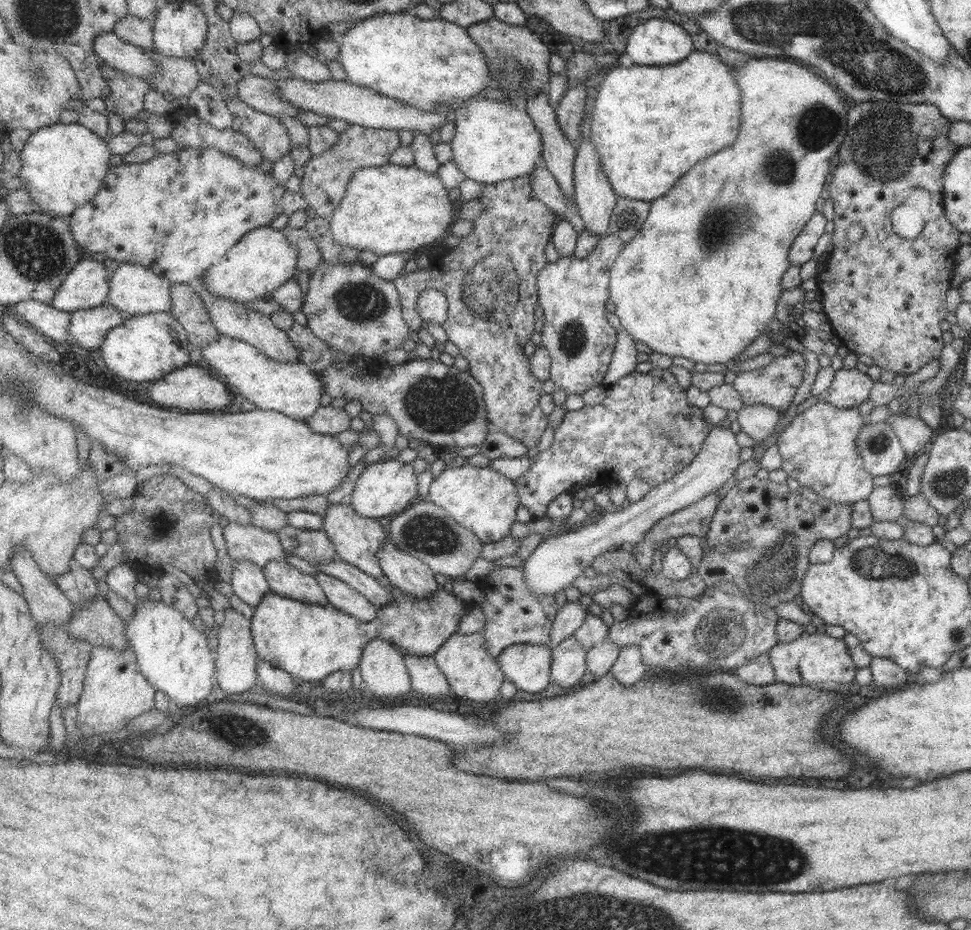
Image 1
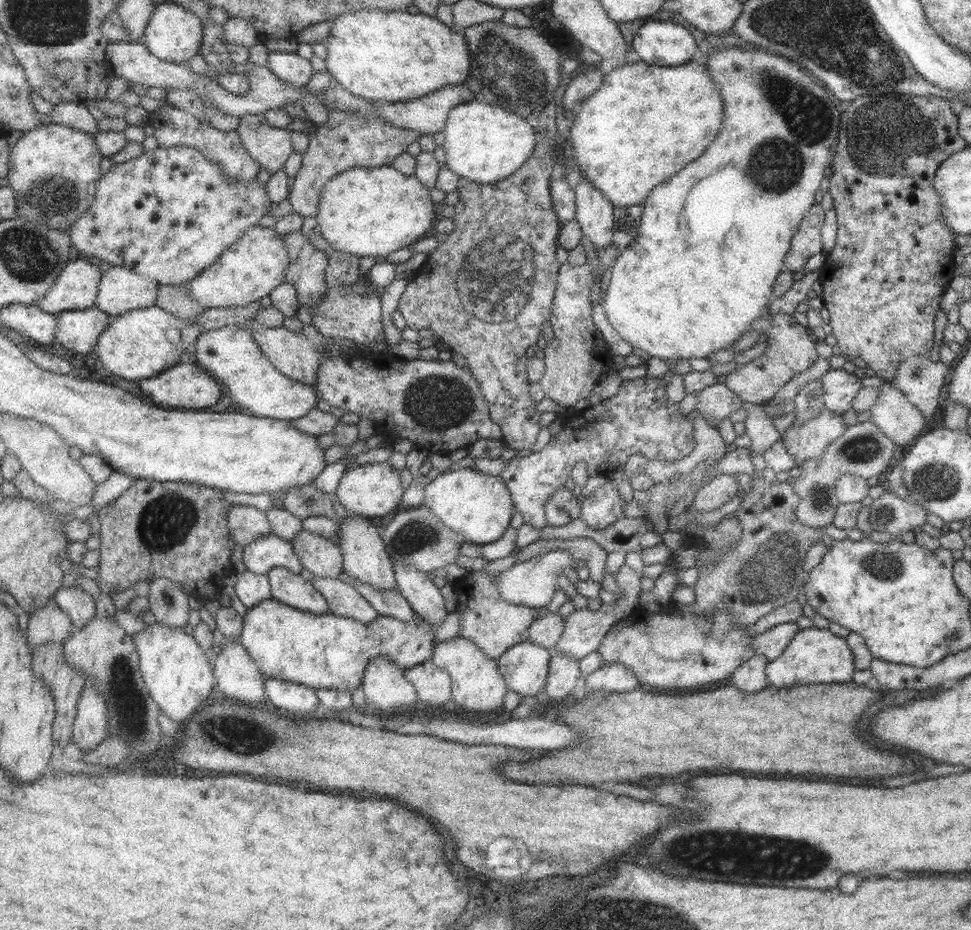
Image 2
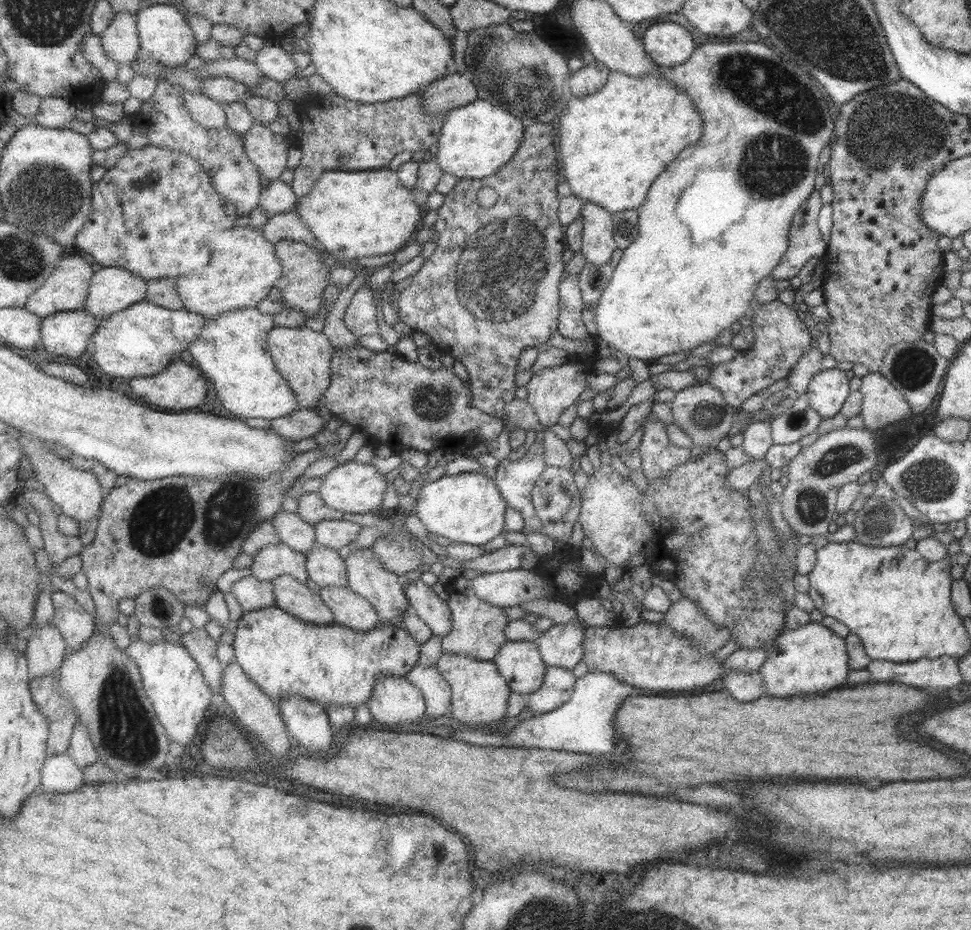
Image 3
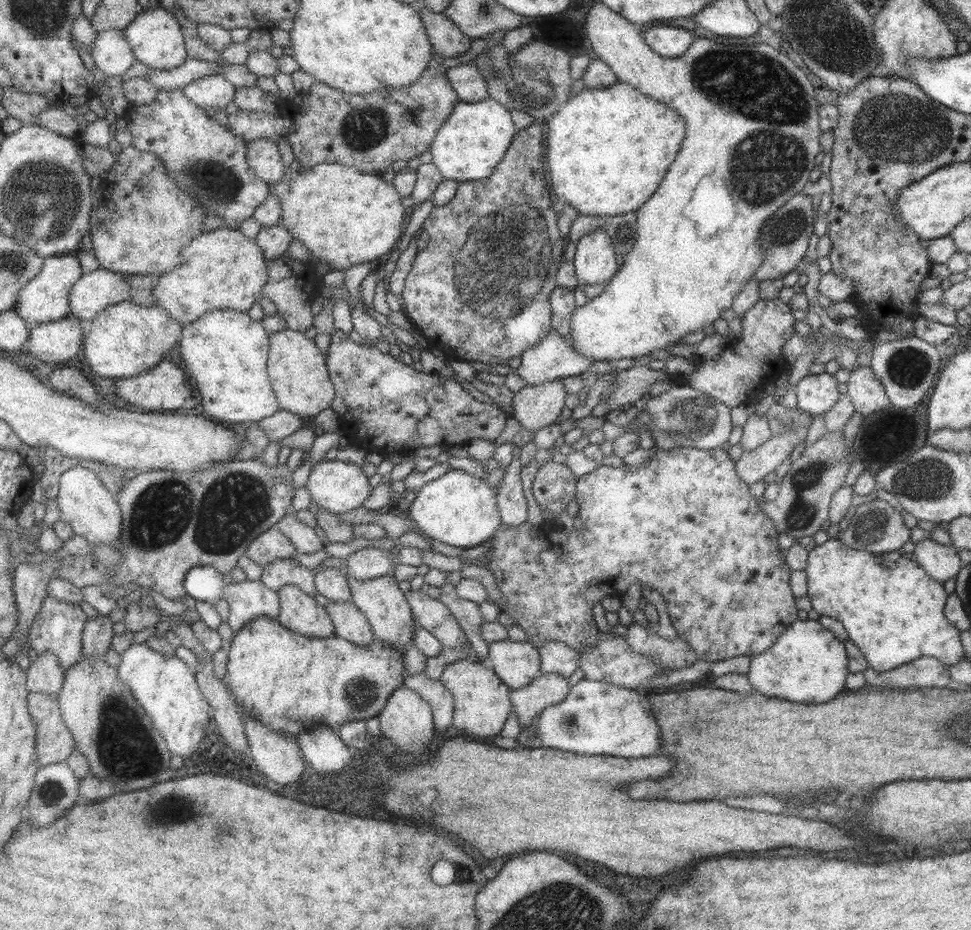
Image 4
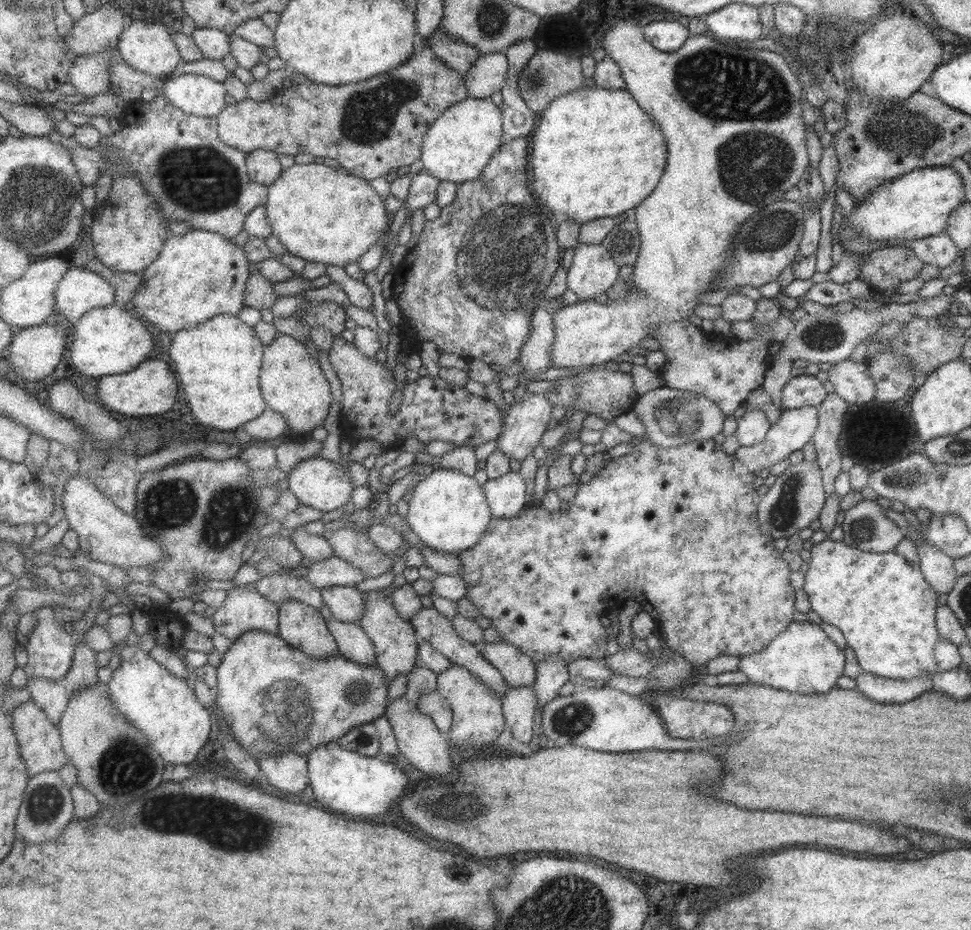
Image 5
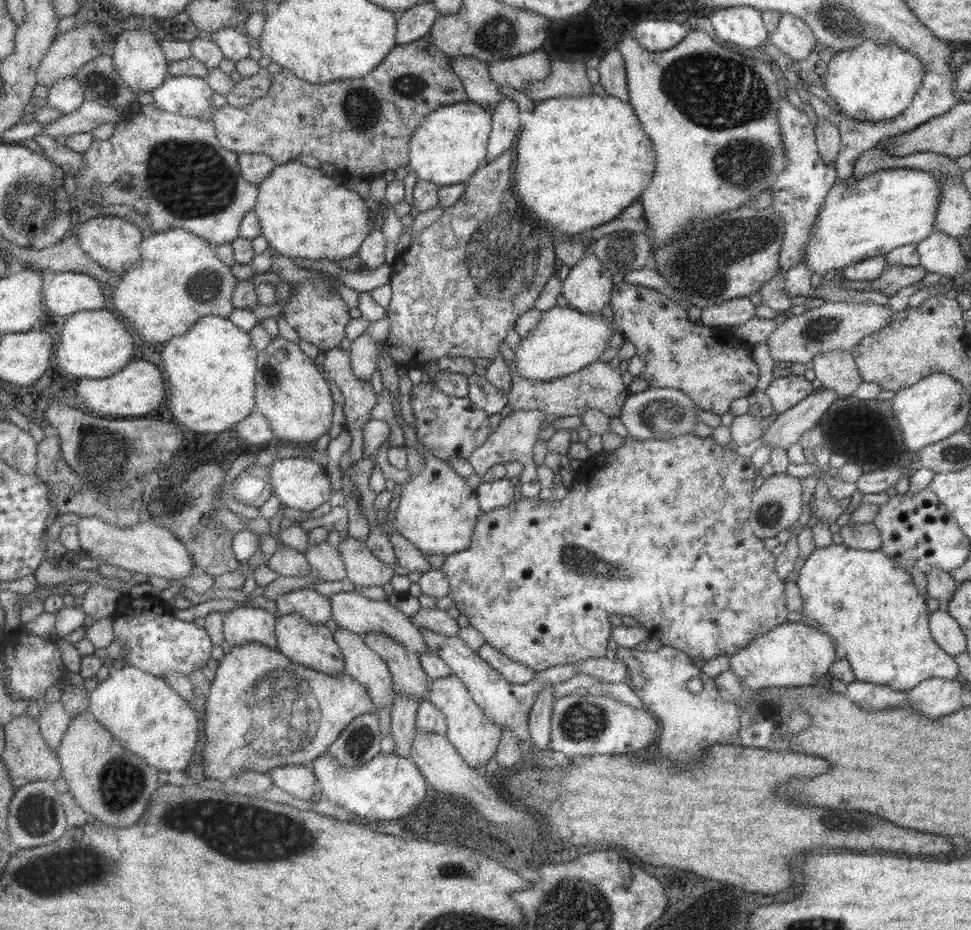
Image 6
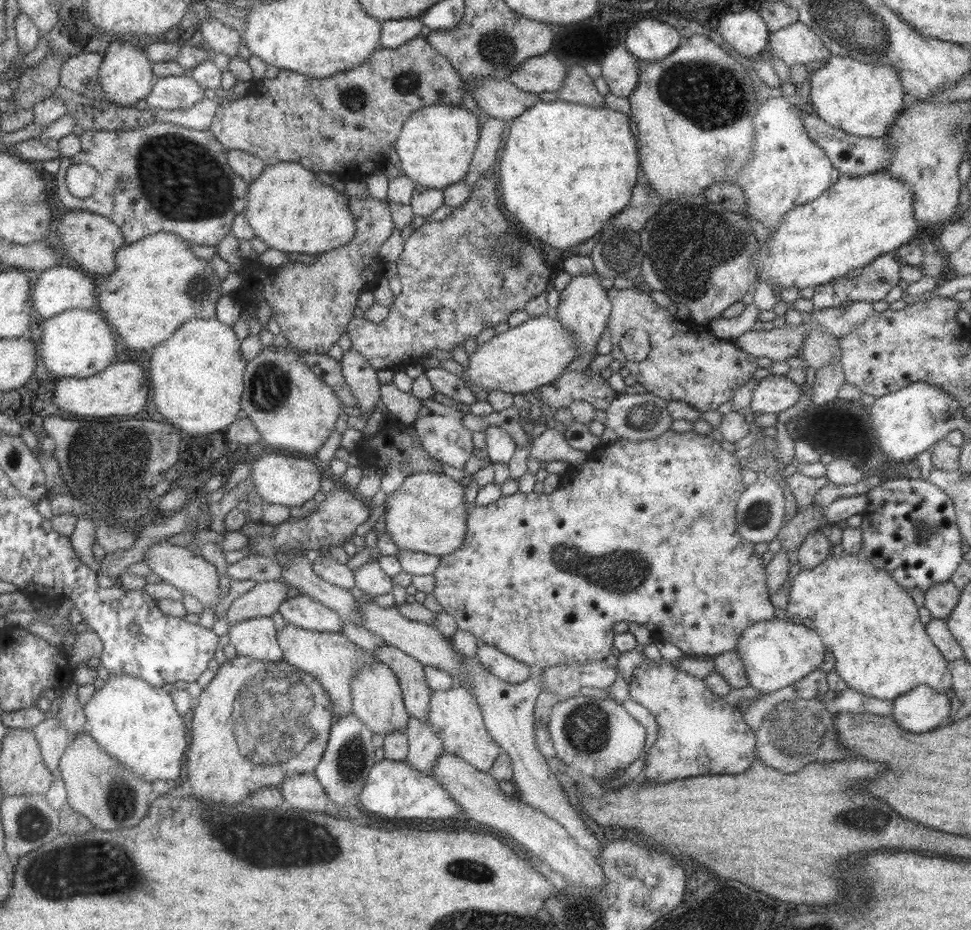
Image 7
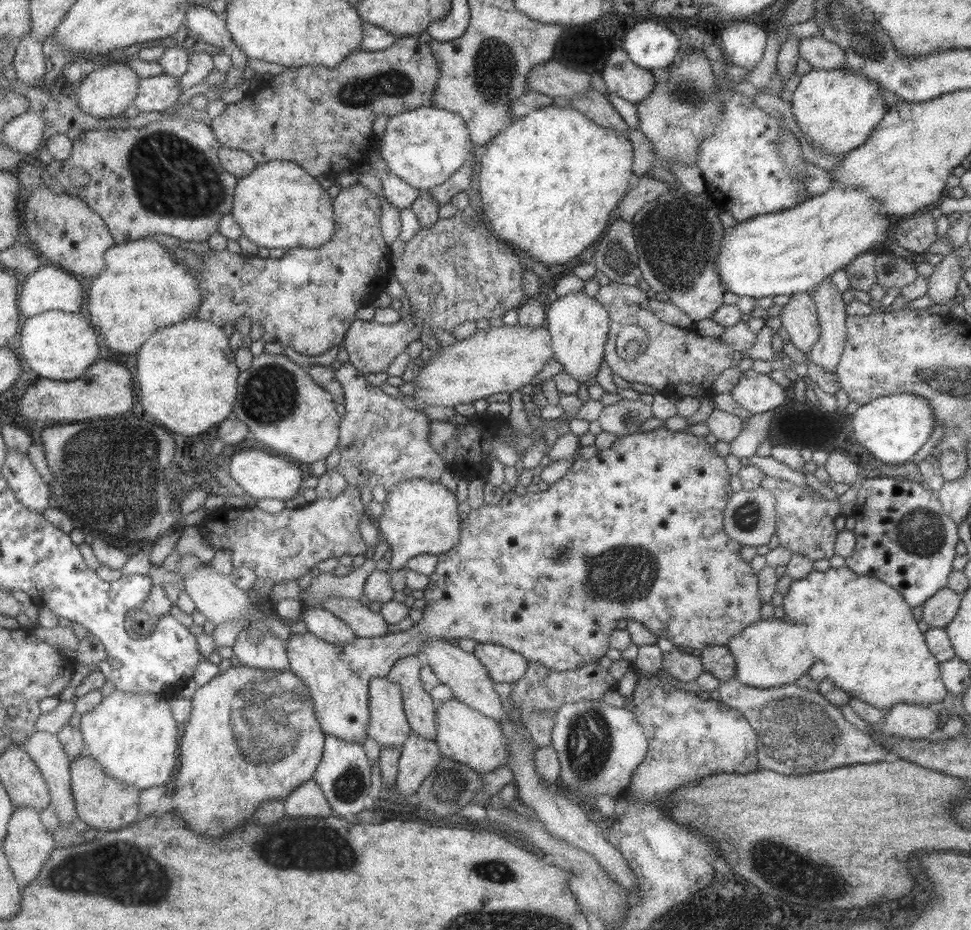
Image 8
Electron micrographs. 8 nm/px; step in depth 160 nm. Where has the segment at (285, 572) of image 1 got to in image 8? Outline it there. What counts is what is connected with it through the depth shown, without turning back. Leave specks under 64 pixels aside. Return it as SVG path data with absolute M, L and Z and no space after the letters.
M665 427L650 431L629 433L619 436L607 449L598 450L589 459L576 458L563 476L550 484L545 491L536 491L526 496L506 491L494 505L483 504L460 522L460 540L457 545L443 554L438 554L434 571L428 575L428 583L423 590L425 606L422 618L413 623L409 630L383 634L378 637L355 637L351 641L331 644L313 636L309 632L291 633L285 644L288 670L300 678L312 698L313 710L323 734L333 734L347 742L362 742L367 737L365 725L368 722L368 682L375 677L385 677L390 667L403 656L417 655L420 644L427 638L435 637L456 641L470 638L477 643L491 643L511 649L530 663L539 663L556 671L573 670L605 656L610 647L608 640L618 620L634 621L642 624L649 632L659 638L670 640L675 646L702 651L708 646L723 646L746 626L761 619L759 610L763 604L759 600L758 578L751 565L739 555L742 544L729 538L722 525L722 514L727 499L733 490L730 486L731 475L725 460L713 444L708 444L705 436L695 436L687 431L673 432Z

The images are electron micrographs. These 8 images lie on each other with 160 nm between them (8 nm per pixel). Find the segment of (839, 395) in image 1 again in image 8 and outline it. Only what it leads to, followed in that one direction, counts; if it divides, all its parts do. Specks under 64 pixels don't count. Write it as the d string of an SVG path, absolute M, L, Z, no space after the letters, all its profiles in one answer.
M747 369L730 393L731 399L751 414L772 411L785 402L785 388L769 375Z

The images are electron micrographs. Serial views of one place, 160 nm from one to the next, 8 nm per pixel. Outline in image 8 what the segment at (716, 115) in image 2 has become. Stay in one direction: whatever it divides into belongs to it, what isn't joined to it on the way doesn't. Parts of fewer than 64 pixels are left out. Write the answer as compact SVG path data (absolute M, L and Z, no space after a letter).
M554 105L542 106L538 109L531 110L527 115L520 118L515 118L505 128L497 134L487 146L480 149L478 153L479 158L479 175L477 184L479 191L473 195L473 204L481 212L483 222L487 222L487 226L491 226L493 234L497 234L501 240L505 240L505 244L519 248L527 254L531 254L533 259L537 259L547 266L560 265L569 262L581 254L581 252L589 253L597 243L603 228L607 225L607 220L611 216L611 212L617 208L617 204L625 197L625 190L629 184L629 177L631 176L631 167L633 166L633 148L631 142L625 133L613 132L613 130L603 129L603 126L591 122L585 118L577 110L572 109L571 106L555 107Z

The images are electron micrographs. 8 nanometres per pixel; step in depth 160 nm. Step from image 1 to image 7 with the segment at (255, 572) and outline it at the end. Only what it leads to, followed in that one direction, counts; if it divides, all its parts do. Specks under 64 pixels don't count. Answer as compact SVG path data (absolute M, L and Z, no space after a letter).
M269 617L247 618L228 628L226 636L236 655L261 662L282 661L283 654L276 639L276 630Z

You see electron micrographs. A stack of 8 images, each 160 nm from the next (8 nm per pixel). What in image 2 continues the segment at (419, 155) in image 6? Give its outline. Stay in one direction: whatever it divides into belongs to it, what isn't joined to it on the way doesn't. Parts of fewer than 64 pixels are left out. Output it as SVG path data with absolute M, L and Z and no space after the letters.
M478 98L451 108L445 116L442 133L445 166L461 180L479 185L495 183L514 174L535 147L534 129L525 117Z

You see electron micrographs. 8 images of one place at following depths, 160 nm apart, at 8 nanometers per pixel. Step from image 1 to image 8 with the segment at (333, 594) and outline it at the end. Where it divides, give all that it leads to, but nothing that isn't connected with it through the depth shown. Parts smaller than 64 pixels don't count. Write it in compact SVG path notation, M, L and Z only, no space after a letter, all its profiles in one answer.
M386 676L368 682L368 711L366 736L381 747L400 747L411 734L402 707L400 686Z

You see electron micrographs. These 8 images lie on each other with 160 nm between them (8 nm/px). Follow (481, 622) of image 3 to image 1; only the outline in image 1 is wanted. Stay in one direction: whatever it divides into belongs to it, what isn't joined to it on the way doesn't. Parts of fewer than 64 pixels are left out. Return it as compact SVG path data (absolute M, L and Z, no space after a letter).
M498 567L486 577L480 577L479 586L481 586L484 602L481 606L477 604L477 608L483 612L485 625L481 632L490 656L496 658L501 654L501 650L510 644L529 643L543 646L548 644L551 625L558 608L555 606L553 595L533 595L529 592L521 567Z

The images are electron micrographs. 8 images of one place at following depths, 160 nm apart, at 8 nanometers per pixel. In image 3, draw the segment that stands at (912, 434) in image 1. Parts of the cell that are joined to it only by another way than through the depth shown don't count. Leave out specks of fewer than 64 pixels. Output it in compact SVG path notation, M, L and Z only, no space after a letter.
M868 372L861 377L859 415L866 429L879 430L913 416L911 407L900 392L879 372Z

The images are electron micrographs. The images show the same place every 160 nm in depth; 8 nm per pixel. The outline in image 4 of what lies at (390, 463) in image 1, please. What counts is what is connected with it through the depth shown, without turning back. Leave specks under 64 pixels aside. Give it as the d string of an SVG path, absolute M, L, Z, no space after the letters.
M337 460L319 461L312 465L311 473L303 487L310 494L310 500L315 502L317 507L324 508L333 514L343 514L359 508L369 498L371 486L368 477L365 476L361 467Z

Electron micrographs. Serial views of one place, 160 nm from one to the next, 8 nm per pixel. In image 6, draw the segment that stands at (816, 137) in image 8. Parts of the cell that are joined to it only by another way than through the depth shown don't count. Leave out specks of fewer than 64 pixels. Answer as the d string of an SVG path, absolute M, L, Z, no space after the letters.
M865 39L855 48L835 52L830 60L823 77L827 94L836 104L833 108L842 118L859 122L877 123L893 120L897 114L901 114L909 106L915 91L921 86L923 75L926 73L918 58L913 53L904 51L904 48L895 41L880 43Z

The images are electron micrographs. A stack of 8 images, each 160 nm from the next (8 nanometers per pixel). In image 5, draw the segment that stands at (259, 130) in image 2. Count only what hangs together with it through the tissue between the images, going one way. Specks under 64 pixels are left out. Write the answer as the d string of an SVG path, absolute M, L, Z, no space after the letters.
M257 149L245 156L247 177L251 182L269 187L281 175L281 166L271 150Z

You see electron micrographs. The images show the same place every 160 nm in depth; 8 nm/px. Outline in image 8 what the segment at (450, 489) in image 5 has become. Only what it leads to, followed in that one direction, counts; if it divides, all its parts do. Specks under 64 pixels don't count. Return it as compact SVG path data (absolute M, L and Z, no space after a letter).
M414 478L397 482L386 492L382 513L373 521L374 528L392 550L392 557L388 561L389 575L404 568L412 556L443 554L453 549L460 540L462 519L458 515L457 500L439 481Z

